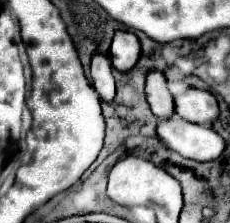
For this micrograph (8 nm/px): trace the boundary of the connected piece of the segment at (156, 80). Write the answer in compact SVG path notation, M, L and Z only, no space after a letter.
M151 69L151 73L147 73L145 97L147 97L147 103L151 105L151 111L155 113L155 117L167 119L175 113L175 103L173 103L169 89L167 89L165 75L161 71Z

